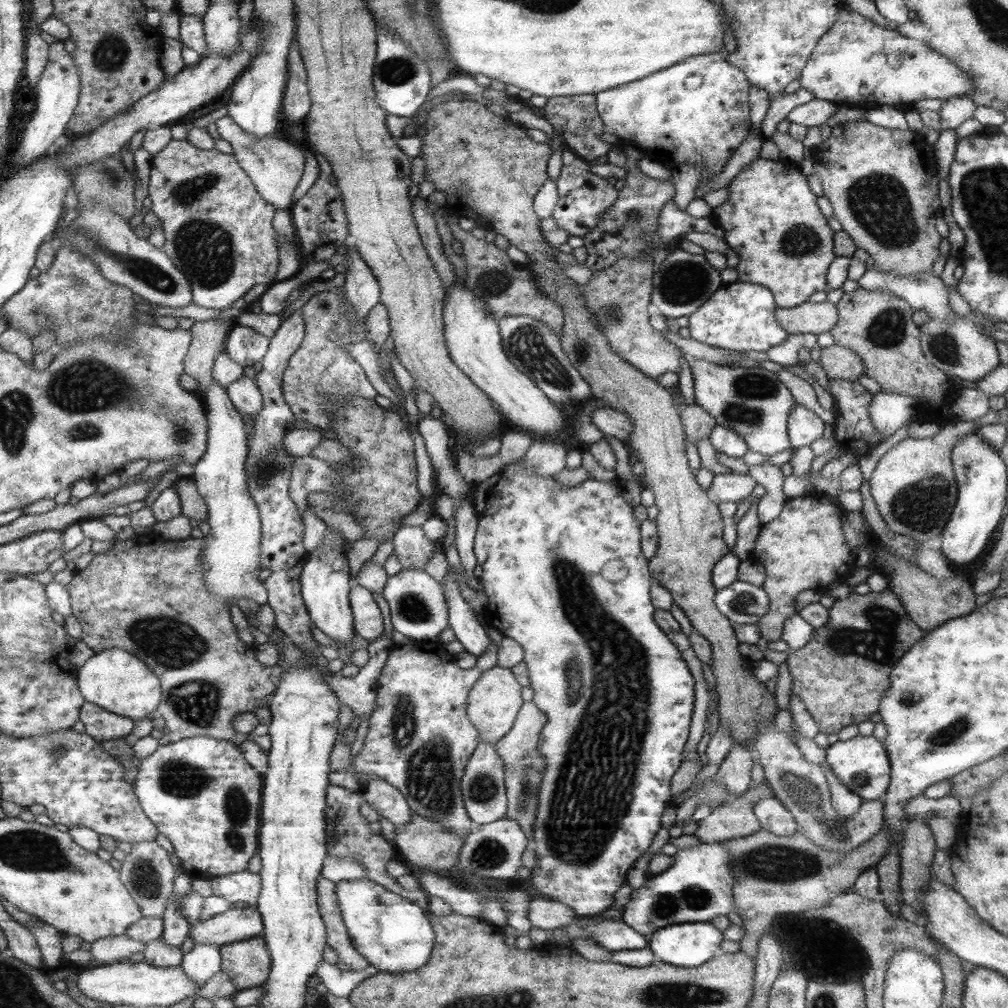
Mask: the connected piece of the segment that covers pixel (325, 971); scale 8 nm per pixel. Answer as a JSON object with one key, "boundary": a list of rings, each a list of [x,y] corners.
{"boundary":[[[322,960],[315,967],[315,974],[321,984],[326,986],[329,993],[336,997],[348,997],[355,986],[374,973],[378,973],[378,970],[369,964],[363,970],[347,971],[340,970],[334,964]]]}

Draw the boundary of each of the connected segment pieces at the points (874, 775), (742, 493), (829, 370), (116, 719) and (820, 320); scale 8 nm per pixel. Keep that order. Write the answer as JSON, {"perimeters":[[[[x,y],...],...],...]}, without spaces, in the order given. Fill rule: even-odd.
{"perimeters":[[[[856,735],[845,741],[836,741],[825,749],[825,764],[853,794],[862,800],[879,800],[886,797],[886,788],[890,784],[890,761],[883,743],[873,735]]],[[[739,472],[715,474],[707,492],[718,503],[737,504],[738,501],[751,494],[755,484],[756,482],[748,474]]],[[[834,344],[821,349],[820,352],[819,365],[828,379],[843,378],[851,382],[858,381],[866,370],[861,358],[845,347]]],[[[89,702],[83,705],[80,720],[85,726],[85,732],[89,733],[100,743],[126,738],[135,728],[134,719],[112,713],[103,709],[102,706]]],[[[825,300],[819,303],[802,302],[791,308],[775,310],[779,326],[790,334],[821,334],[838,324],[837,306]]]]}

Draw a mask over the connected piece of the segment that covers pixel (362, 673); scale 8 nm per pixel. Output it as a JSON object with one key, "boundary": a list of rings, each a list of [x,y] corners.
{"boundary":[[[371,594],[373,596],[373,600],[375,600],[375,603],[377,604],[377,607],[379,608],[383,620],[383,634],[385,634],[385,637],[375,639],[374,641],[368,641],[366,648],[368,652],[367,663],[361,667],[354,676],[342,677],[339,674],[323,674],[323,678],[327,678],[327,685],[330,686],[331,690],[334,691],[335,696],[337,696],[338,702],[343,704],[343,706],[347,706],[347,708],[351,708],[351,712],[353,712],[359,720],[361,720],[361,718],[367,718],[367,716],[369,717],[371,710],[375,708],[373,703],[375,703],[376,700],[375,690],[377,690],[376,683],[378,676],[381,668],[383,668],[383,664],[385,664],[389,650],[394,646],[391,639],[389,639],[392,635],[393,625],[391,625],[391,615],[387,602],[385,602],[385,599],[380,597],[378,594]]]}

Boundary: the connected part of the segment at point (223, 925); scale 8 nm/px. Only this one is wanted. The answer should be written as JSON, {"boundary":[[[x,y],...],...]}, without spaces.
{"boundary":[[[229,908],[221,914],[215,914],[207,920],[199,920],[189,926],[187,937],[195,944],[213,944],[217,946],[249,940],[261,934],[262,917],[257,909]]]}

